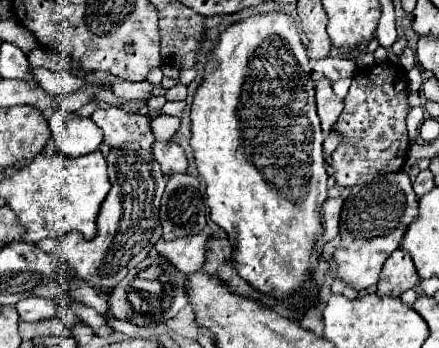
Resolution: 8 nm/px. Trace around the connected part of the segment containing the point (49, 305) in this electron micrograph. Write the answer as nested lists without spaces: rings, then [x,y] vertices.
[[[26,297],[26,299],[18,301],[16,311],[18,311],[22,321],[36,323],[36,321],[42,321],[42,319],[52,319],[58,313],[58,307],[56,307],[56,303],[52,299]]]

